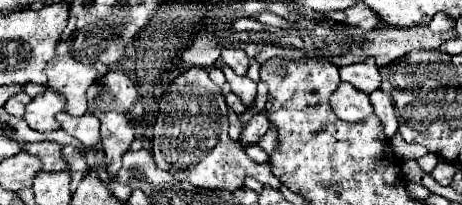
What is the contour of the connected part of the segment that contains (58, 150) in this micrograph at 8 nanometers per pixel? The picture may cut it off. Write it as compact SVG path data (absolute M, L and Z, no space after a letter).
M36 142L36 144L24 144L24 150L34 156L38 156L44 162L44 170L48 172L58 172L58 170L66 170L66 160L62 156L62 144L56 142Z

